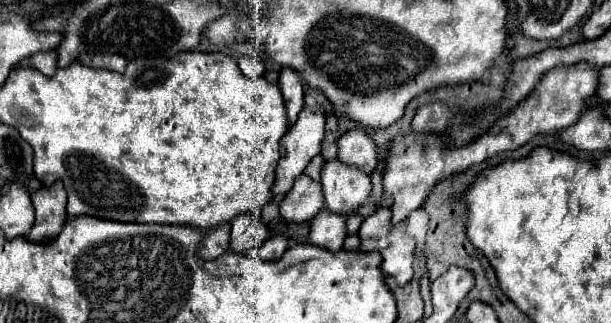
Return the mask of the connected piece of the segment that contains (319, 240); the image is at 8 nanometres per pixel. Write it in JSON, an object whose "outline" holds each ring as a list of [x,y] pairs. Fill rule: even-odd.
{"outline":[[[321,211],[313,223],[311,223],[311,233],[309,233],[309,243],[329,249],[329,251],[339,251],[343,247],[343,239],[347,237],[347,227],[345,227],[345,217]]]}

